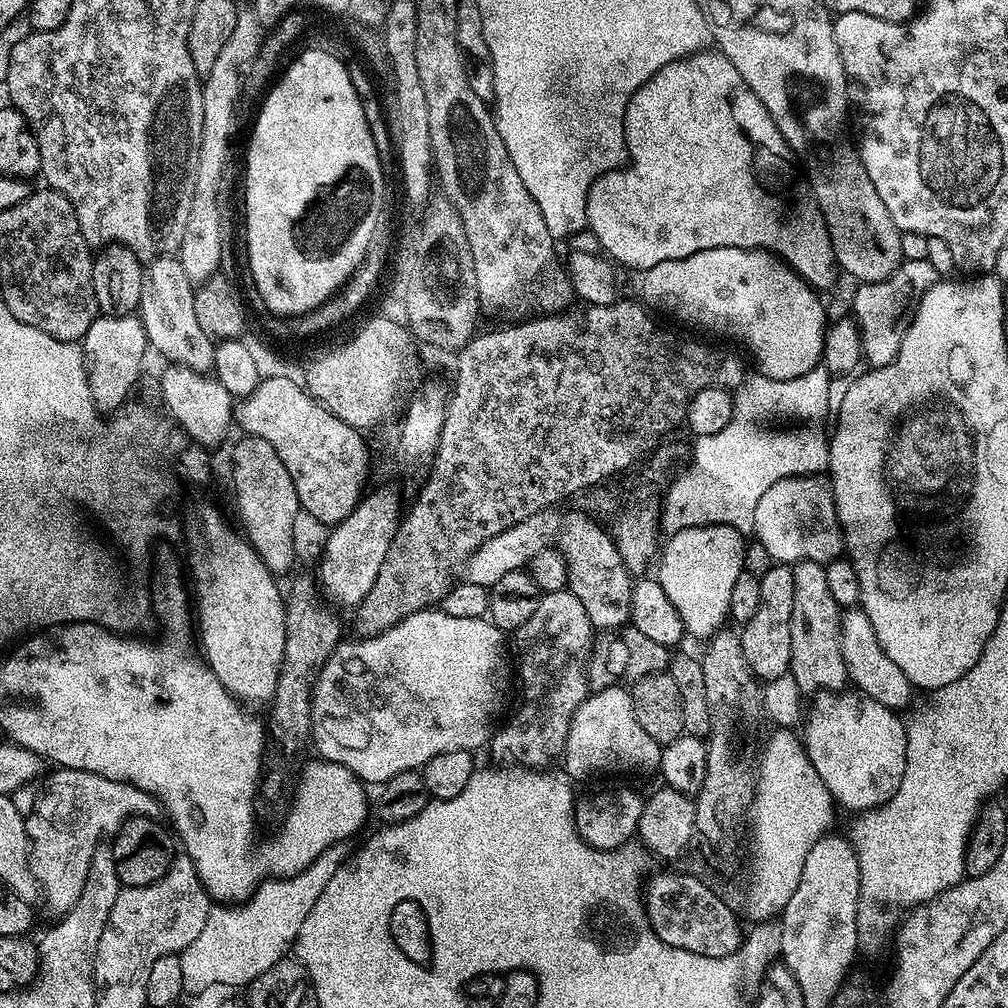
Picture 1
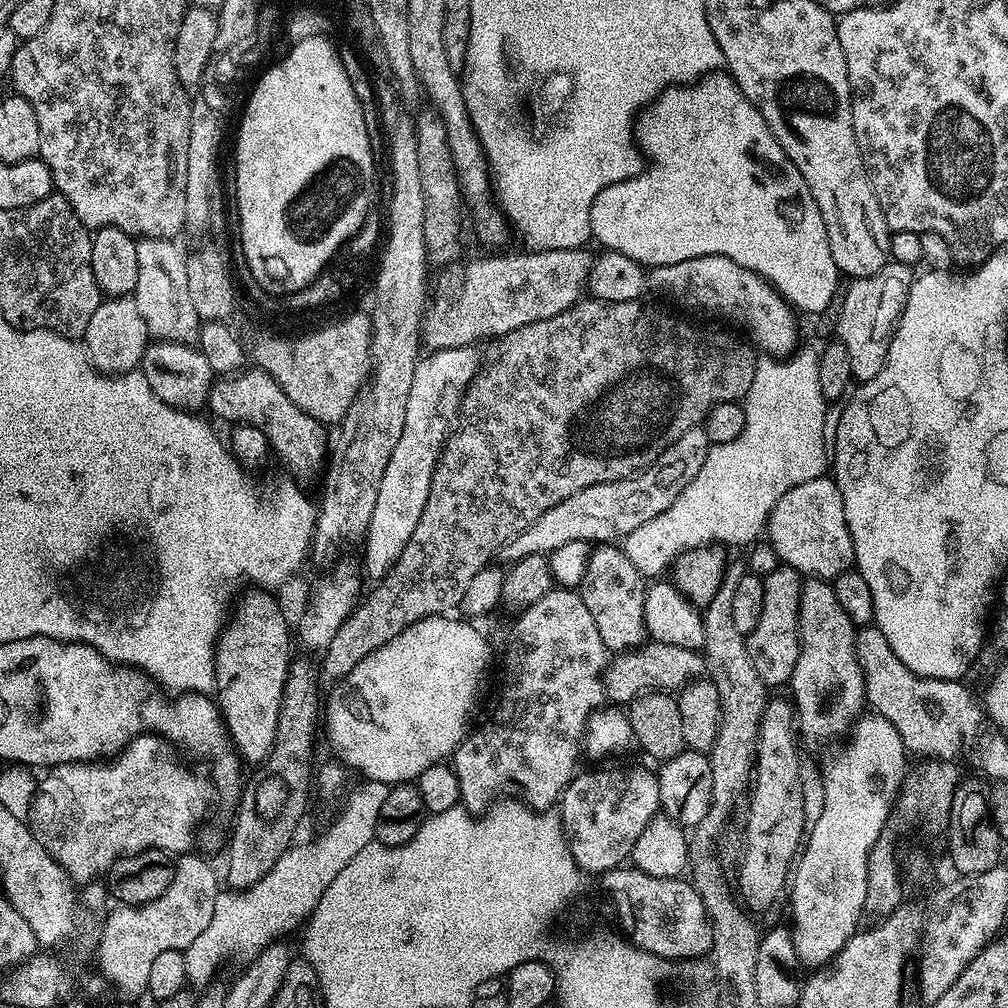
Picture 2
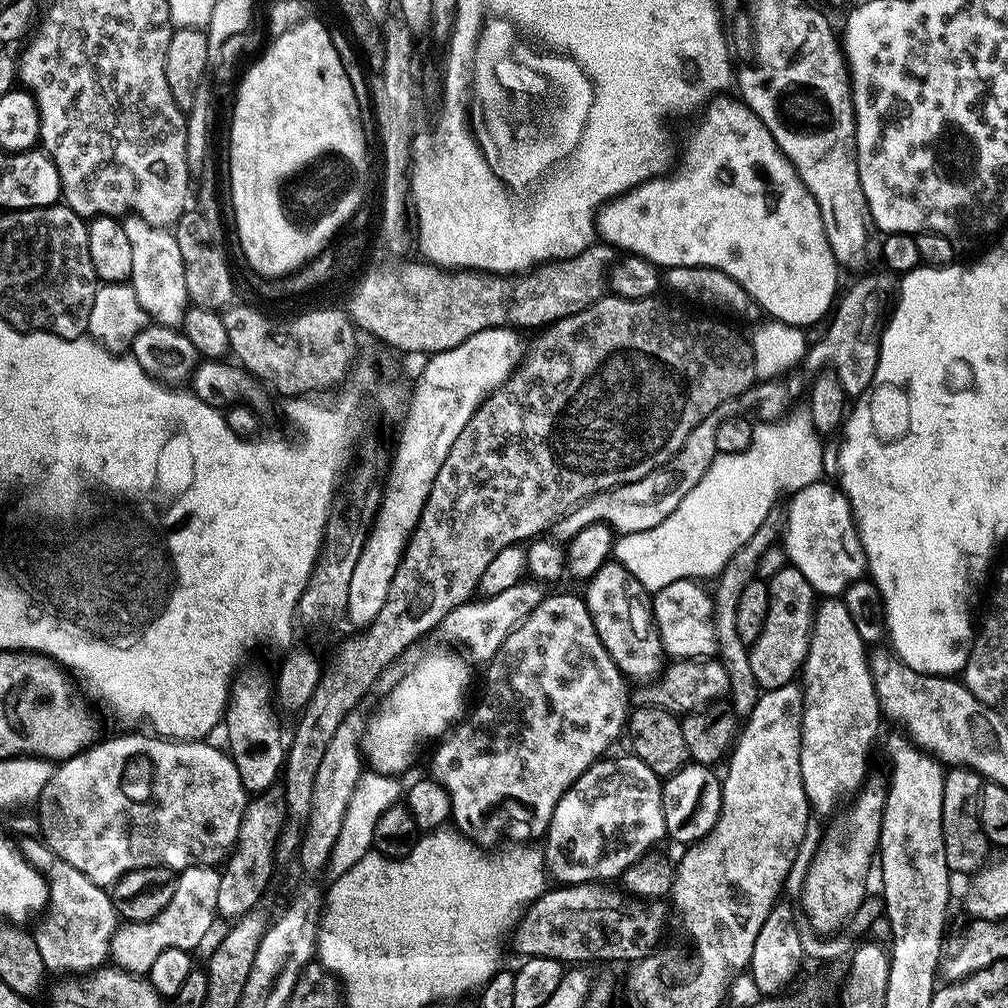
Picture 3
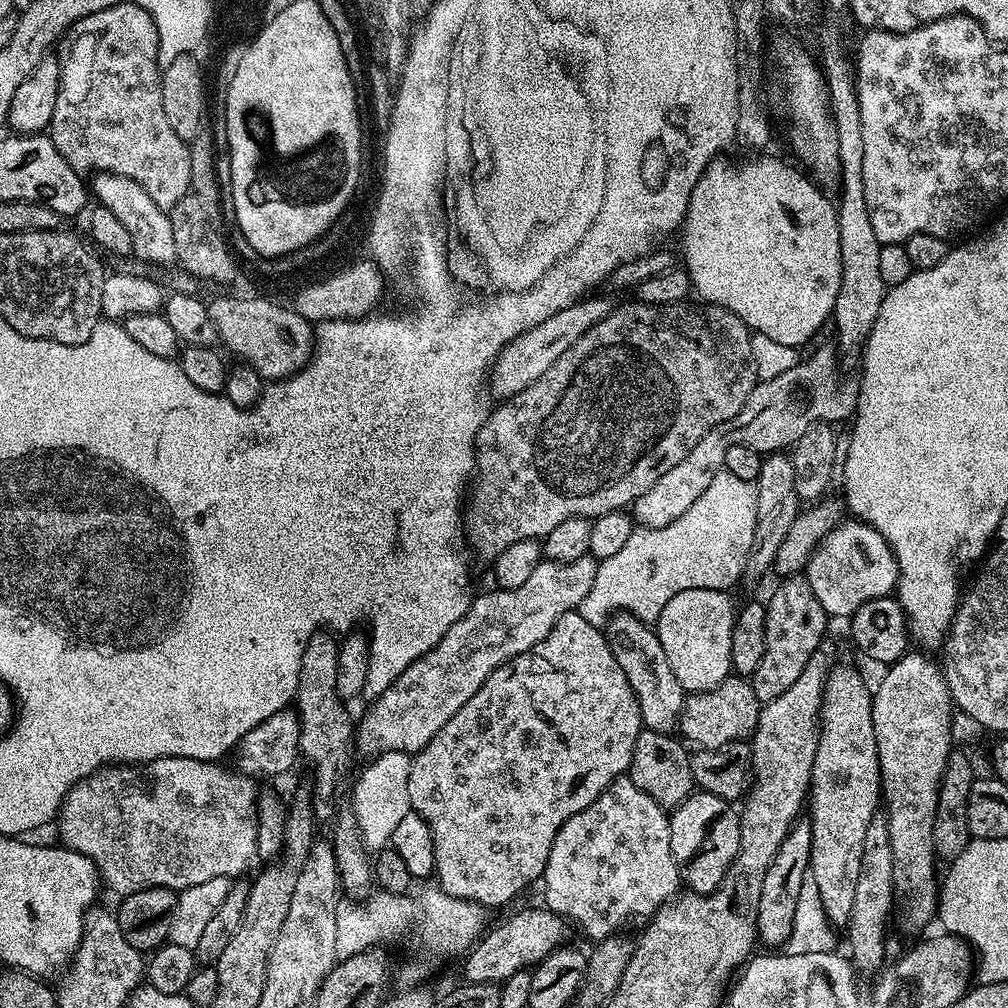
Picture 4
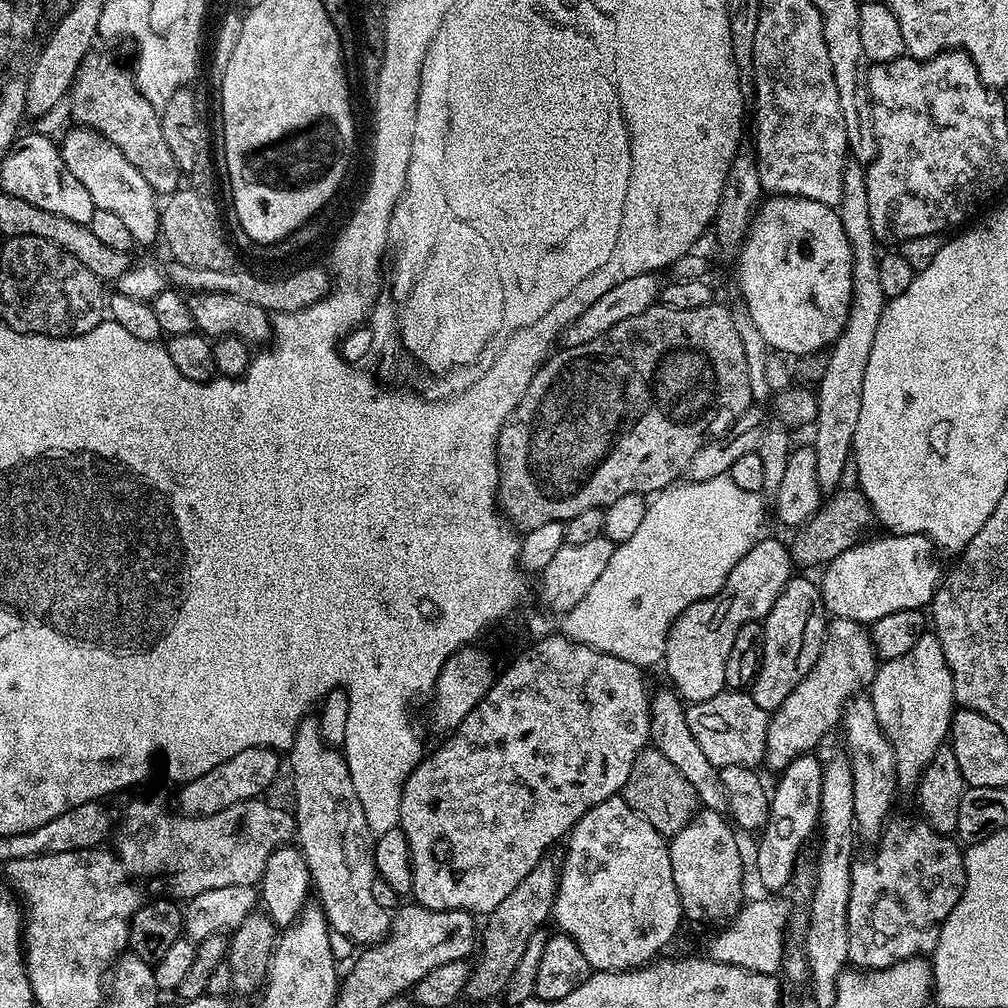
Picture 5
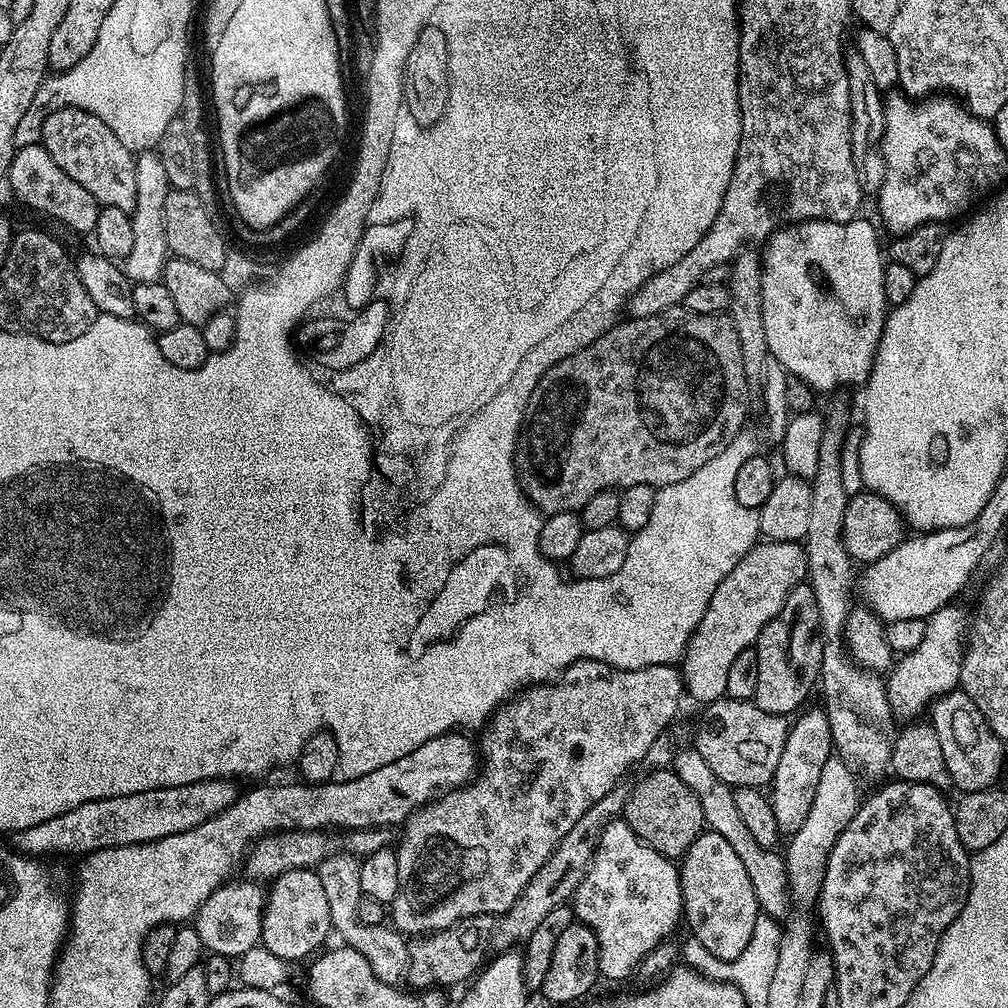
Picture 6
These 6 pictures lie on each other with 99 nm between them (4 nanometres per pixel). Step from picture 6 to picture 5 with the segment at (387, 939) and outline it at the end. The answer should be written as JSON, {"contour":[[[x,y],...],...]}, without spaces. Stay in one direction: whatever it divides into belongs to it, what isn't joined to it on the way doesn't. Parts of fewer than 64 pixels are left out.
{"contour":[[[305,718],[300,721],[298,730],[294,734],[292,747],[287,749],[286,764],[287,767],[288,764],[292,767],[292,788],[296,791],[295,839],[298,841],[300,852],[306,858],[315,895],[320,895],[318,904],[323,909],[329,929],[360,946],[383,940],[392,926],[393,913],[378,906],[373,897],[373,885],[377,878],[374,858],[376,842],[366,814],[362,810],[360,795],[352,781],[348,761],[345,760],[343,751],[337,750],[324,741],[320,733],[319,719]]]}

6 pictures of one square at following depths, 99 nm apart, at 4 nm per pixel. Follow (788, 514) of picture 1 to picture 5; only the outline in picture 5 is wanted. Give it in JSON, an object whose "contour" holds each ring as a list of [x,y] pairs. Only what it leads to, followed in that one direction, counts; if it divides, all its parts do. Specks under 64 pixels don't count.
{"contour":[[[883,534],[877,540],[865,539],[850,550],[838,554],[829,564],[823,565],[824,577],[819,577],[820,593],[824,599],[824,607],[832,616],[850,618],[854,622],[871,626],[878,618],[886,618],[886,614],[894,614],[898,610],[923,609],[931,605],[932,595],[939,588],[942,579],[942,568],[936,565],[931,556],[934,545],[926,536],[902,536],[899,534]]]}

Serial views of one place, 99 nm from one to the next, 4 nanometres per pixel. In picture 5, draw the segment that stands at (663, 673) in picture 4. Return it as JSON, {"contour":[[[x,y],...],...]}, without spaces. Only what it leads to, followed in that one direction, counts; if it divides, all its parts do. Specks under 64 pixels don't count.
{"contour":[[[665,686],[651,693],[650,696],[650,740],[651,743],[670,762],[677,767],[696,791],[696,799],[705,809],[713,812],[724,812],[727,809],[726,790],[722,790],[719,771],[712,765],[710,758],[702,754],[698,742],[694,742],[694,734],[690,734],[690,722],[686,722],[686,704],[681,700],[679,692]]]}

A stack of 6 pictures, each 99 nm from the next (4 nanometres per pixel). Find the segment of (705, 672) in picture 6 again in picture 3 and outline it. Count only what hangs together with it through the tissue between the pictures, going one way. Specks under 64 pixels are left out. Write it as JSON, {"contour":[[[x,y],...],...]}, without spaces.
{"contour":[[[695,580],[670,582],[651,597],[650,607],[665,653],[680,662],[700,662],[717,655],[713,597]]]}

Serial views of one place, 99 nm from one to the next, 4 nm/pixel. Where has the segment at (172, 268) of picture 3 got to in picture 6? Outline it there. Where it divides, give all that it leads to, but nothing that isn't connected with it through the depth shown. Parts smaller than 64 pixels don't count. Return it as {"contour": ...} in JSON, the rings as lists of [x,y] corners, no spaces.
{"contour":[[[75,106],[60,108],[45,115],[40,139],[50,158],[54,158],[54,162],[58,162],[58,166],[62,166],[62,170],[66,170],[66,174],[78,182],[78,186],[90,190],[97,204],[118,206],[118,210],[131,213],[136,201],[134,154],[126,150],[122,142],[118,142],[114,130],[110,130],[102,118]]]}

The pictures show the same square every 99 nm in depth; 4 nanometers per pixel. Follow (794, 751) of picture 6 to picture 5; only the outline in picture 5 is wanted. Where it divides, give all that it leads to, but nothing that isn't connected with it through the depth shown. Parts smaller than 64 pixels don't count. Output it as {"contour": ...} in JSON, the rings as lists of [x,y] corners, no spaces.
{"contour":[[[809,754],[794,758],[786,767],[779,769],[776,780],[776,789],[773,787],[768,801],[768,821],[764,831],[759,833],[756,844],[756,876],[764,888],[769,888],[769,893],[780,894],[792,883],[792,875],[796,872],[796,865],[801,863],[800,851],[808,844],[808,839],[813,839],[820,822],[820,803],[822,802],[822,774],[824,764],[819,760],[819,755]]]}

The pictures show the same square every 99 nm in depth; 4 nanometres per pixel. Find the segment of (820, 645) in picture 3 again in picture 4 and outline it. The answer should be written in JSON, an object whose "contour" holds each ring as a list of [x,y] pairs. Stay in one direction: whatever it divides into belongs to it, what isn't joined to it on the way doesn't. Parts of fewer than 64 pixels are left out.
{"contour":[[[833,667],[828,674],[828,681],[824,684],[824,701],[820,707],[820,737],[817,749],[814,750],[814,766],[812,767],[812,782],[810,785],[810,808],[812,804],[812,849],[810,850],[810,875],[818,886],[818,898],[822,900],[822,910],[826,914],[828,923],[833,926],[847,925],[850,914],[854,910],[854,889],[858,887],[858,870],[862,870],[862,845],[866,839],[866,826],[870,826],[873,814],[878,810],[882,800],[880,790],[880,763],[878,762],[878,750],[874,742],[874,718],[872,717],[873,689],[852,668]]]}

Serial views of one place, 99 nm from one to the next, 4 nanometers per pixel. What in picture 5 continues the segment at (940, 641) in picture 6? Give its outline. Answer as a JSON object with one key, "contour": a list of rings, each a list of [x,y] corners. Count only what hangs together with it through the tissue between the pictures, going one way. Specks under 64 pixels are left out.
{"contour":[[[925,634],[918,638],[918,642],[914,642],[911,650],[906,650],[906,654],[902,654],[902,658],[894,658],[893,660],[883,661],[876,669],[876,677],[872,680],[870,689],[870,699],[874,706],[874,714],[878,714],[878,726],[882,726],[882,730],[886,734],[886,738],[890,742],[890,746],[894,750],[894,762],[896,763],[896,783],[901,789],[911,789],[919,784],[920,776],[926,770],[926,766],[934,758],[934,754],[938,754],[938,750],[945,747],[946,741],[949,739],[952,731],[952,718],[954,709],[957,707],[956,695],[954,694],[954,682],[950,674],[950,666],[946,666],[946,658],[942,654],[942,646],[938,642],[935,634]]]}

